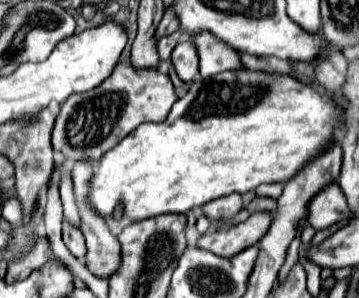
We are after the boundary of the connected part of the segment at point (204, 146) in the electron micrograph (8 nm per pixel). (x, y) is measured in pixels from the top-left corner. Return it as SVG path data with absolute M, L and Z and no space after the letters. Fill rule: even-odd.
M239 70L197 80L191 84L189 92L173 104L165 122L137 126L133 134L103 154L89 180L87 202L99 216L111 216L115 208L121 206L125 218L139 222L169 212L185 214L221 196L255 190L263 182L287 182L311 158L323 152L343 120L341 116L341 100L333 102L321 96L311 84L289 76Z

